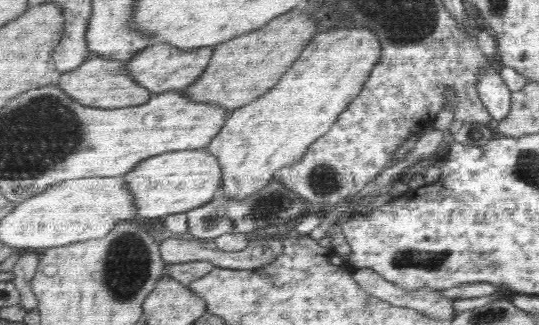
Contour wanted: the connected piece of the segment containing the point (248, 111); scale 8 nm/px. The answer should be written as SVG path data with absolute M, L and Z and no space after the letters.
M362 27L331 28L316 33L298 59L282 74L282 79L258 99L233 110L226 118L222 131L205 147L218 160L222 170L222 183L218 194L244 201L246 197L264 189L282 167L298 163L308 147L330 131L338 116L360 93L372 68L378 63L380 51L382 47L374 33Z

